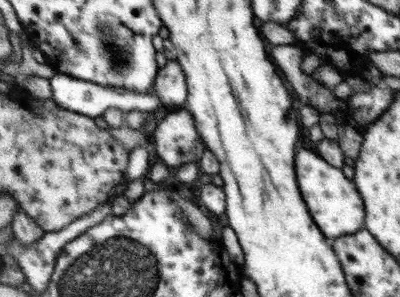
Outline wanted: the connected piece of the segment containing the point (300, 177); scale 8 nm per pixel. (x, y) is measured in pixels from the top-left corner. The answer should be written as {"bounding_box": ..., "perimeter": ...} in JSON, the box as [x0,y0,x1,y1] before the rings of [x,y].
{"bounding_box":[295,148,364,240],"perimeter":[[[298,148],[295,154],[295,173],[302,199],[324,237],[330,240],[344,234],[354,234],[364,226],[362,198],[354,184],[342,174],[342,170],[336,170],[324,162],[320,156],[316,156],[315,151]]]}

